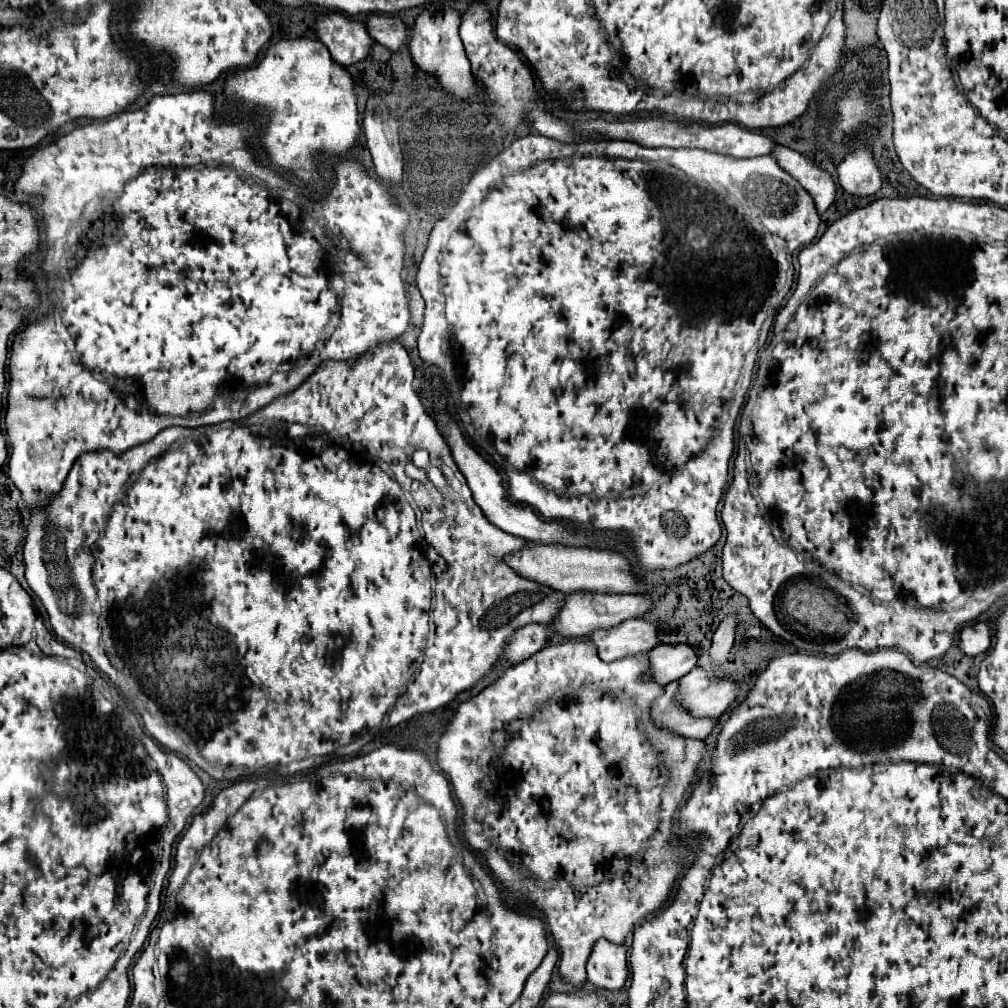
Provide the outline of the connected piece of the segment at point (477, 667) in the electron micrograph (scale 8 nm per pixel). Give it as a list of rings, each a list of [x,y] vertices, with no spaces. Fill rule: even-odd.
[[[393,341],[393,345],[377,345],[377,349],[369,349],[369,353],[365,353],[365,357],[357,357],[357,361],[353,361],[353,365],[349,365],[349,361],[343,361],[343,363],[339,363],[339,367],[337,367],[337,371],[327,371],[327,369],[331,369],[331,367],[333,367],[333,369],[335,369],[335,365],[337,365],[337,363],[335,363],[335,361],[325,361],[325,365],[319,365],[319,369],[317,369],[317,371],[315,371],[315,373],[313,373],[313,375],[311,375],[311,377],[309,377],[309,379],[307,379],[307,381],[303,381],[303,383],[301,383],[301,385],[299,385],[299,387],[297,387],[297,389],[293,389],[293,391],[291,391],[291,393],[287,393],[287,395],[281,395],[281,397],[277,397],[277,399],[273,399],[273,401],[271,401],[271,403],[269,403],[269,405],[267,405],[267,407],[263,407],[263,409],[259,409],[259,411],[257,411],[257,413],[253,413],[253,415],[249,415],[249,417],[245,417],[245,419],[241,419],[241,421],[235,421],[235,423],[225,423],[225,425],[215,425],[215,427],[195,427],[195,429],[187,429],[187,427],[167,427],[167,429],[163,429],[163,431],[161,431],[161,433],[159,433],[159,435],[157,435],[157,437],[153,437],[153,439],[151,439],[151,441],[147,441],[147,443],[141,443],[141,445],[137,445],[137,447],[133,447],[133,449],[129,449],[129,451],[125,451],[125,453],[119,453],[119,455],[117,455],[117,453],[111,453],[111,451],[89,451],[89,453],[83,453],[83,455],[81,455],[81,457],[79,457],[79,459],[77,459],[77,461],[75,461],[75,465],[73,465],[73,469],[71,469],[71,471],[69,471],[69,475],[67,475],[67,479],[65,479],[65,485],[63,485],[63,489],[61,489],[61,491],[59,491],[59,493],[57,493],[57,495],[53,495],[53,497],[49,497],[49,499],[43,499],[43,501],[39,501],[39,503],[37,503],[37,505],[33,505],[33,507],[31,507],[31,517],[29,517],[29,523],[27,523],[27,541],[25,541],[25,547],[23,547],[23,555],[25,555],[25,579],[27,579],[27,583],[29,583],[29,587],[31,587],[31,591],[33,591],[33,593],[35,593],[35,595],[37,595],[37,597],[39,597],[39,599],[41,599],[41,603],[43,603],[43,607],[45,607],[45,609],[47,609],[47,615],[49,615],[49,623],[51,623],[51,627],[53,627],[53,631],[55,631],[55,633],[57,633],[57,637],[59,637],[59,639],[63,639],[63,641],[65,641],[65,643],[71,643],[71,645],[75,645],[75,647],[79,647],[79,649],[81,649],[81,651],[87,651],[87,653],[89,653],[89,649],[95,649],[95,647],[97,647],[97,645],[98,645],[98,648],[99,648],[99,649],[97,649],[97,651],[95,651],[95,655],[97,655],[97,657],[93,657],[93,659],[95,659],[95,661],[97,661],[97,667],[99,667],[99,669],[101,669],[101,671],[103,671],[103,673],[105,673],[105,675],[109,675],[109,677],[111,677],[111,681],[113,681],[113,683],[115,683],[115,685],[117,685],[117,687],[119,687],[119,689],[121,689],[121,693],[123,693],[123,695],[125,695],[125,697],[127,697],[127,699],[129,699],[129,703],[133,703],[133,705],[135,705],[135,709],[137,709],[137,711],[139,711],[139,713],[141,713],[141,717],[143,717],[143,723],[145,723],[145,727],[147,727],[147,731],[149,731],[149,733],[151,733],[151,735],[153,735],[153,737],[155,737],[155,739],[157,739],[157,743],[161,743],[161,745],[163,745],[163,747],[165,747],[165,749],[169,749],[169,751],[177,751],[177,753],[181,753],[181,757],[185,757],[185,759],[189,759],[189,761],[191,761],[191,763],[195,763],[195,765],[197,765],[197,767],[199,767],[199,769],[203,769],[203,771],[205,771],[205,773],[209,773],[209,775],[211,775],[211,777],[213,777],[213,779],[227,779],[227,781],[241,781],[241,779],[245,779],[245,777],[253,777],[253,773],[251,773],[251,769],[229,769],[229,767],[257,767],[257,769],[259,769],[259,767],[283,767],[283,765],[289,765],[289,763],[293,763],[293,761],[303,761],[303,759],[309,759],[309,757],[321,757],[321,755],[331,755],[331,753],[337,753],[337,749],[339,749],[339,747],[343,747],[343,745],[349,745],[349,743],[353,743],[353,741],[355,741],[355,739],[357,739],[357,737],[363,737],[363,735],[365,735],[365,733],[369,733],[369,731],[371,731],[371,729],[375,729],[375,727],[379,727],[379,725],[381,725],[381,723],[383,723],[383,719],[385,719],[385,715],[389,715],[389,721],[387,721],[387,723],[385,723],[385,729],[391,729],[391,727],[395,727],[395,725],[397,725],[397,723],[401,723],[401,721],[407,721],[407,719],[411,719],[411,717],[413,717],[413,715],[417,715],[417,713],[429,713],[429,711],[435,711],[435,709],[439,709],[439,707],[443,707],[443,705],[447,705],[447,703],[449,703],[449,701],[453,701],[453,697],[455,697],[455,695],[457,695],[457,693],[461,693],[461,691],[467,691],[467,689],[469,689],[469,687],[471,687],[471,685],[473,685],[473,683],[475,683],[475,681],[479,681],[479,679],[481,679],[481,677],[483,677],[483,675],[485,675],[485,673],[487,673],[487,671],[489,671],[489,669],[491,669],[491,667],[493,667],[493,663],[495,663],[495,661],[497,661],[497,659],[499,659],[499,655],[501,655],[501,653],[503,653],[503,647],[505,647],[505,645],[507,645],[507,641],[509,641],[509,637],[511,637],[511,635],[513,635],[513,631],[515,631],[515,629],[517,629],[517,627],[523,627],[523,625],[527,625],[527,623],[549,623],[549,621],[553,621],[553,619],[555,619],[555,615],[559,615],[559,611],[561,611],[561,607],[563,607],[563,603],[565,603],[565,595],[563,595],[563,593],[559,593],[559,591],[555,591],[555,589],[551,589],[551,587],[547,587],[547,585],[543,585],[543,583],[537,583],[537,581],[531,581],[531,579],[525,579],[525,577],[521,577],[521,575],[519,575],[519,573],[517,573],[517,571],[513,571],[513,569],[511,569],[511,567],[509,567],[509,565],[507,565],[507,563],[505,563],[505,561],[503,561],[503,559],[505,559],[505,557],[507,557],[507,555],[509,555],[509,553],[515,553],[515,551],[519,551],[519,549],[523,549],[523,547],[525,547],[525,541],[523,541],[523,539],[519,539],[519,537],[513,537],[513,535],[509,535],[509,533],[503,533],[503,531],[501,531],[501,529],[497,529],[497,527],[495,527],[495,525],[489,525],[489,521],[485,521],[485,517],[483,517],[483,513],[481,513],[481,509],[479,509],[479,507],[477,507],[477,505],[476,505],[476,503],[475,503],[475,502],[474,502],[474,500],[473,500],[473,497],[472,497],[472,493],[471,493],[471,491],[470,491],[470,489],[467,489],[467,483],[465,483],[465,479],[463,479],[463,477],[461,477],[461,472],[460,472],[460,471],[459,471],[459,468],[458,468],[458,467],[455,467],[455,463],[453,463],[453,461],[451,461],[451,459],[452,459],[452,456],[451,456],[451,452],[450,452],[450,450],[449,450],[449,447],[448,447],[448,446],[447,446],[447,444],[446,444],[446,441],[444,441],[444,438],[443,438],[443,436],[442,436],[442,434],[441,434],[441,433],[440,433],[440,432],[439,432],[439,430],[438,430],[438,428],[437,428],[437,426],[436,426],[436,424],[435,424],[435,422],[434,422],[434,420],[433,420],[433,419],[432,419],[432,418],[431,418],[431,417],[430,417],[430,415],[429,415],[429,414],[428,414],[428,413],[427,413],[427,411],[426,411],[426,409],[425,409],[425,407],[424,407],[424,405],[423,405],[423,413],[421,413],[421,417],[417,417],[417,419],[411,419],[411,393],[413,393],[413,391],[415,391],[415,393],[417,393],[417,397],[419,397],[419,394],[418,394],[418,392],[417,392],[417,391],[416,391],[416,389],[415,389],[415,388],[414,388],[414,380],[415,380],[415,375],[414,375],[414,374],[415,374],[415,369],[414,369],[414,367],[413,367],[413,365],[411,365],[411,359],[409,359],[409,355],[407,355],[407,351],[405,351],[405,347],[403,347],[403,345],[401,345],[401,343],[399,343],[399,341]],[[353,441],[355,441],[355,443],[361,443],[361,445],[363,445],[363,447],[365,447],[365,449],[367,449],[367,451],[369,451],[369,455],[371,455],[371,457],[377,457],[377,459],[383,459],[383,461],[387,461],[387,463],[388,463],[388,464],[389,464],[389,465],[388,465],[388,464],[387,464],[387,463],[385,463],[385,462],[383,462],[383,461],[380,461],[380,460],[379,460],[379,467],[377,467],[377,465],[375,465],[375,463],[373,463],[373,459],[371,459],[371,457],[369,457],[369,455],[365,455],[365,451],[361,451],[361,453],[359,453],[359,451],[357,451],[357,445],[353,445]],[[420,448],[422,448],[422,449],[425,449],[425,450],[427,450],[427,451],[428,451],[428,453],[429,453],[429,454],[430,454],[430,456],[436,456],[436,461],[438,461],[438,462],[439,462],[439,463],[441,463],[441,464],[442,464],[442,465],[441,465],[441,466],[436,466],[436,467],[438,467],[438,468],[439,468],[439,469],[441,469],[441,471],[442,471],[442,472],[443,472],[443,474],[444,474],[444,477],[445,477],[445,479],[446,479],[446,482],[447,482],[447,488],[446,488],[446,490],[445,490],[445,491],[444,491],[444,492],[443,492],[443,493],[450,493],[450,497],[447,497],[447,499],[445,499],[445,507],[443,507],[443,509],[435,509],[435,507],[431,507],[431,509],[430,509],[430,507],[429,507],[429,506],[430,506],[430,505],[431,505],[431,503],[432,503],[432,501],[413,501],[413,498],[412,498],[412,499],[409,499],[409,498],[405,498],[405,497],[401,497],[401,499],[402,499],[402,500],[401,500],[401,499],[399,499],[399,493],[397,493],[397,497],[395,497],[395,493],[393,493],[393,489],[395,489],[395,485],[397,485],[397,483],[395,483],[395,481],[393,481],[393,479],[391,479],[391,477],[389,477],[389,475],[391,475],[391,474],[392,474],[392,471],[393,471],[393,472],[395,472],[395,473],[394,473],[394,478],[395,478],[395,479],[397,479],[397,481],[399,481],[399,485],[401,485],[401,487],[403,487],[403,489],[405,489],[405,491],[407,491],[407,489],[409,489],[409,485],[411,485],[411,484],[412,484],[412,479],[411,479],[411,478],[410,478],[410,477],[408,477],[408,476],[407,476],[407,475],[406,475],[406,474],[405,474],[405,466],[400,466],[400,465],[406,465],[406,464],[407,464],[407,462],[408,462],[408,460],[409,460],[409,459],[410,459],[410,456],[411,456],[411,455],[412,455],[412,454],[413,454],[413,453],[414,453],[414,451],[415,451],[415,449],[420,449]],[[121,489],[123,489],[123,497],[121,497],[121,499],[119,499],[119,501],[117,501],[117,503],[115,503],[115,499],[117,499],[117,493],[119,493],[119,491],[121,491]],[[95,541],[97,541],[97,557],[95,557],[95,563],[93,563],[93,557],[91,557],[91,547],[93,547],[93,543],[95,543]],[[434,572],[443,572],[443,575],[441,575],[441,577],[439,577],[439,579],[437,579],[437,582],[436,582],[436,577],[435,577],[435,573],[434,573]],[[95,599],[99,599],[99,603],[101,603],[101,617],[95,617],[95,613],[93,613],[93,609],[91,609],[91,607],[93,607],[93,603],[95,603]],[[401,695],[403,695],[403,709],[395,709],[395,707],[397,707],[397,703],[399,703],[399,699],[401,699]]]

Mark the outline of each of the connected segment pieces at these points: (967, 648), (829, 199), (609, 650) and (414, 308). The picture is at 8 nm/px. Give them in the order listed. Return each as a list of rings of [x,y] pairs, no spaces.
[[[977,621],[973,625],[967,625],[959,633],[959,649],[969,657],[985,653],[989,645],[991,645],[991,627],[987,621]]]
[[[777,145],[773,151],[773,157],[791,177],[795,177],[811,193],[819,213],[825,213],[835,203],[837,187],[831,175],[825,169],[817,167],[807,155],[793,151],[789,147]]]
[[[627,619],[619,627],[599,629],[591,635],[591,641],[597,645],[603,661],[617,661],[661,645],[657,641],[657,625],[649,625],[645,619]]]
[[[411,287],[411,289],[407,291],[407,299],[409,299],[411,323],[413,323],[415,327],[421,327],[421,323],[423,323],[423,311],[425,311],[423,297],[421,297],[421,293],[419,293],[415,287]]]

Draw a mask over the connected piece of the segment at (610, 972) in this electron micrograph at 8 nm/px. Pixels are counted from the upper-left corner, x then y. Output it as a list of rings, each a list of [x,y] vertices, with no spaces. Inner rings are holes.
[[[597,941],[587,961],[587,977],[597,989],[621,991],[629,977],[625,947],[609,941]]]

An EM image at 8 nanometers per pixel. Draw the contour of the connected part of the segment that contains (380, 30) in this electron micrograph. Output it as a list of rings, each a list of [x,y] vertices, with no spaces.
[[[371,15],[367,21],[369,35],[387,47],[389,51],[399,51],[401,47],[409,45],[409,29],[399,17],[387,17],[387,15]]]

